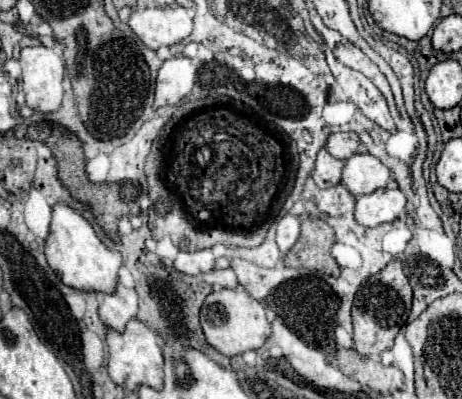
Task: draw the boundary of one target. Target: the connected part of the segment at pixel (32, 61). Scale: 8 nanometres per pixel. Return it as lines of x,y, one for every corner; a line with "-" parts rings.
43,45
21,49
21,87
25,101
39,113
51,113
61,107
63,99
63,57

